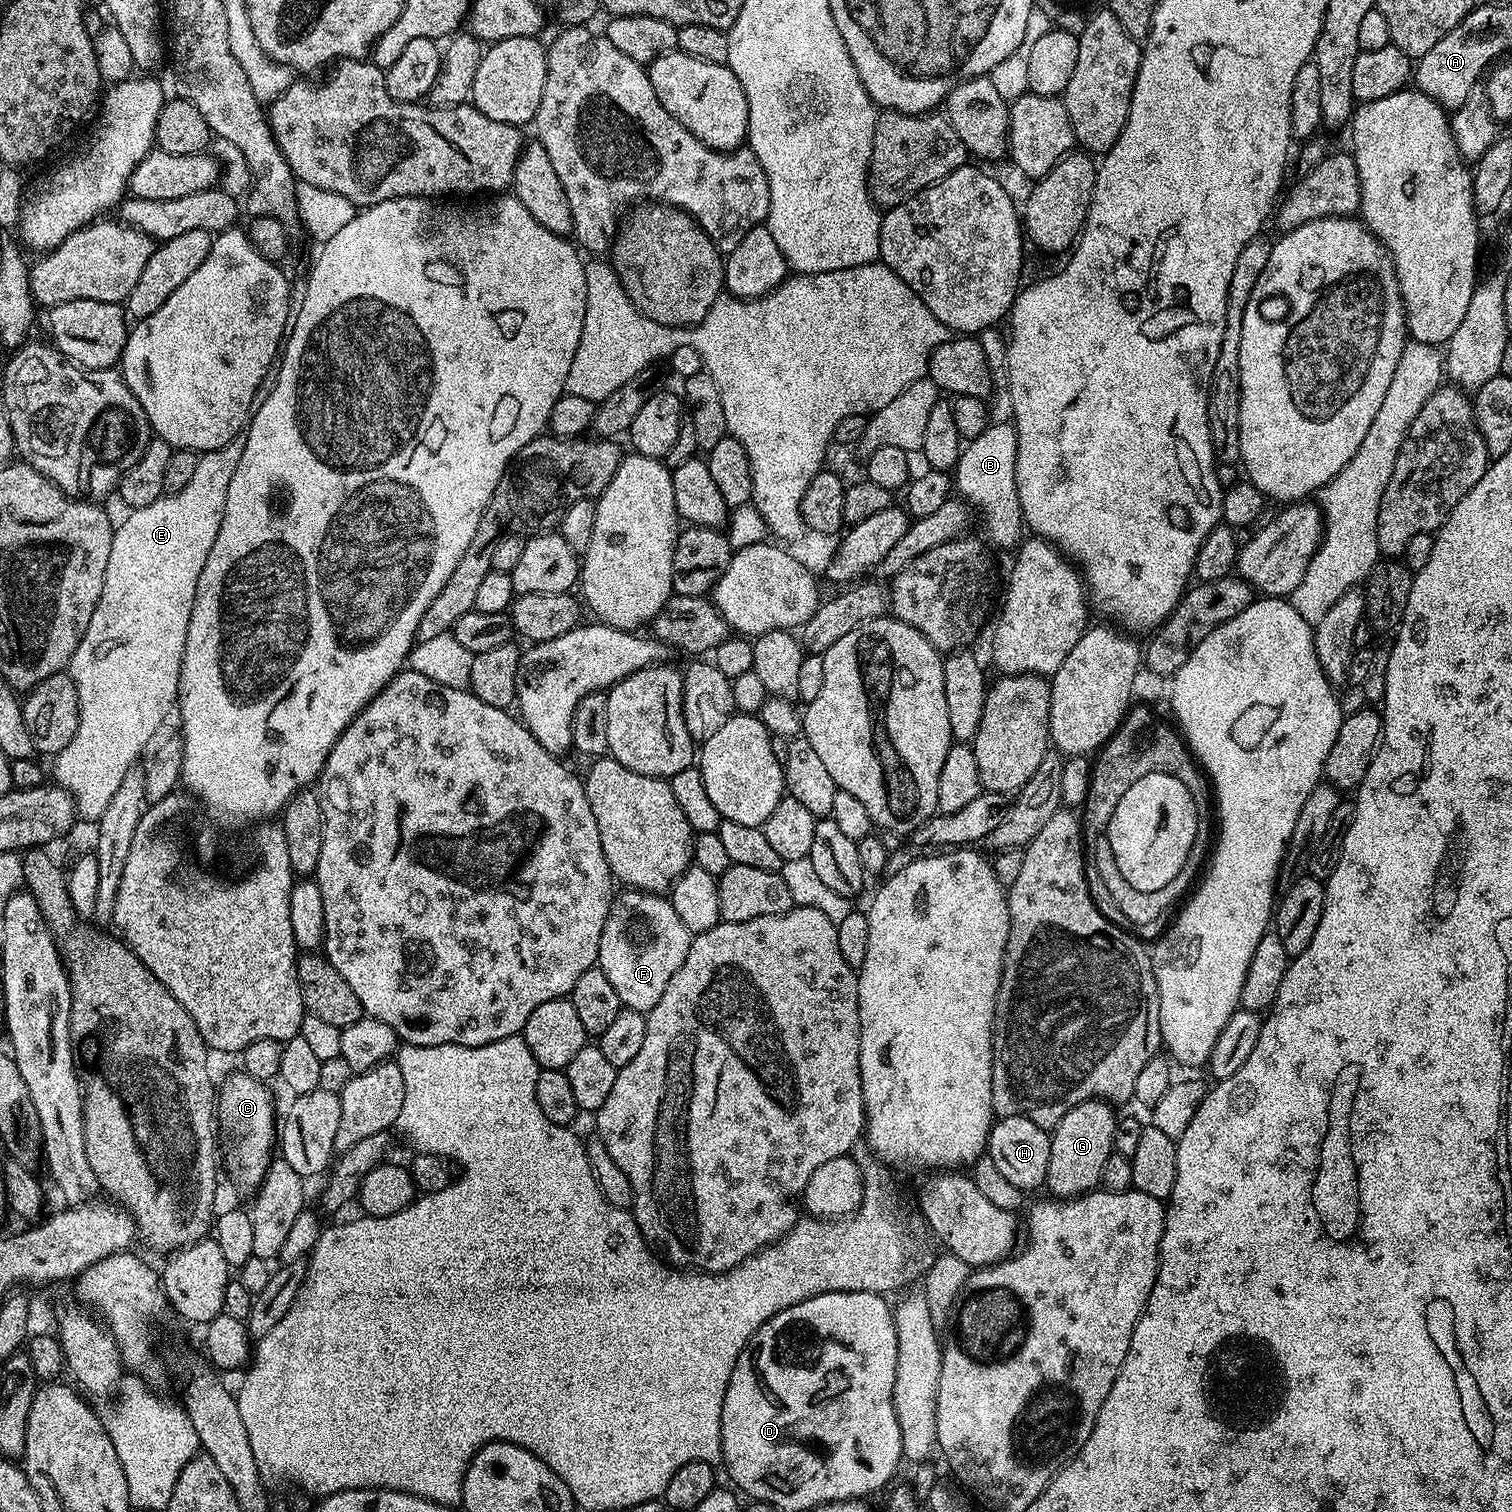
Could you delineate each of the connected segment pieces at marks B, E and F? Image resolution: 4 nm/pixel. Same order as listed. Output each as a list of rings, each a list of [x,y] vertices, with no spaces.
[[[992,422],[978,438],[967,441],[960,449],[954,469],[954,488],[973,509],[980,511],[980,520],[988,531],[987,539],[1000,548],[1015,549],[1026,532],[1016,485],[1018,434],[1015,423]]]
[[[245,433],[234,434],[234,438],[230,438],[230,442],[226,442],[226,446],[205,452],[199,457],[198,466],[195,468],[190,482],[186,486],[182,486],[182,490],[162,495],[154,502],[150,502],[150,506],[131,509],[127,513],[128,517],[121,524],[119,521],[115,525],[110,546],[110,562],[106,562],[106,578],[102,582],[102,594],[98,598],[98,606],[94,610],[94,614],[90,614],[90,626],[86,626],[86,634],[82,638],[82,642],[78,642],[78,650],[74,650],[72,661],[68,663],[66,669],[78,690],[78,710],[80,711],[78,730],[74,734],[74,738],[70,738],[69,744],[54,756],[54,760],[56,760],[55,783],[70,793],[76,804],[76,815],[81,821],[98,822],[102,818],[102,814],[106,814],[106,806],[110,806],[110,798],[114,798],[114,793],[118,790],[122,778],[126,778],[128,771],[145,755],[144,747],[148,743],[151,745],[157,739],[156,731],[163,726],[168,711],[171,708],[173,711],[177,707],[180,695],[182,658],[186,650],[186,632],[190,630],[190,614],[194,610],[198,578],[202,574],[202,566],[206,566],[206,558],[210,558],[210,546],[214,546],[214,538],[218,538],[218,530],[222,526],[222,514],[226,510],[226,490],[230,490],[230,477],[238,467],[238,458],[242,458],[242,450],[245,446]]]
[[[620,890],[613,895],[606,926],[602,926],[598,967],[618,993],[621,1005],[647,1014],[662,998],[662,990],[686,962],[693,933],[682,926],[667,895],[639,890]]]

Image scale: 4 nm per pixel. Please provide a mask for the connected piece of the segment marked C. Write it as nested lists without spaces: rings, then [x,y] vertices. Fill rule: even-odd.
[[[237,1070],[233,1076],[228,1076],[218,1088],[218,1120],[221,1125],[228,1127],[232,1136],[240,1136],[228,1148],[228,1168],[236,1172],[236,1180],[244,1188],[255,1190],[260,1187],[262,1178],[266,1174],[268,1164],[274,1158],[274,1149],[278,1144],[278,1112],[272,1105],[272,1092],[263,1080],[256,1080],[243,1070]]]

